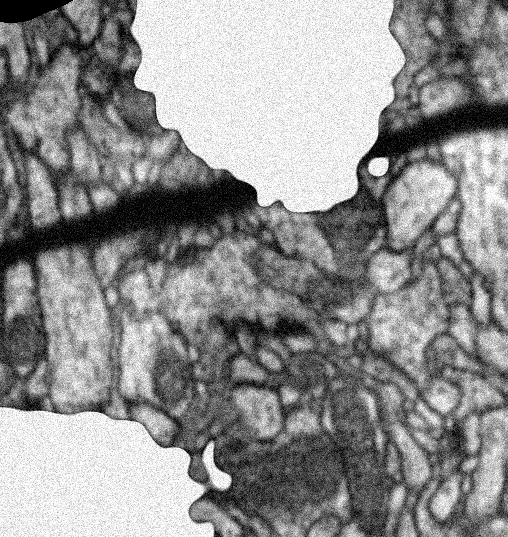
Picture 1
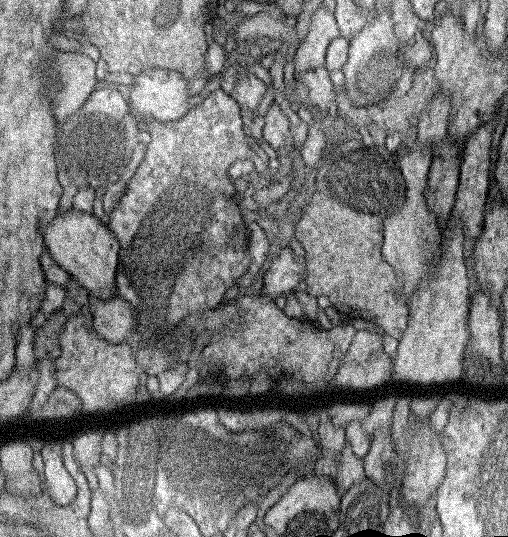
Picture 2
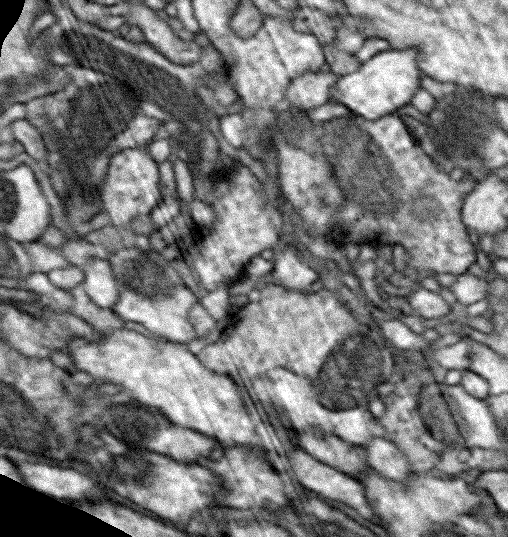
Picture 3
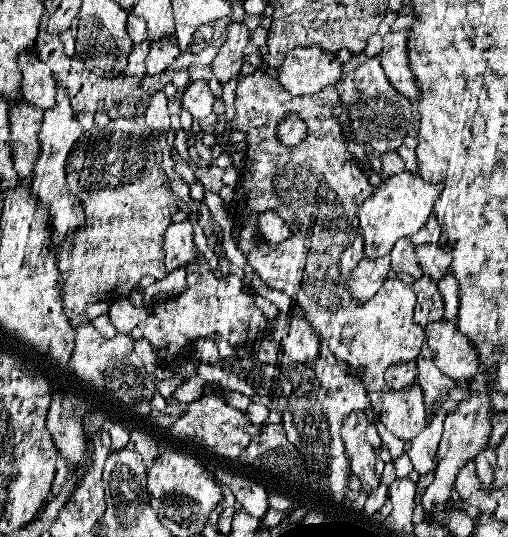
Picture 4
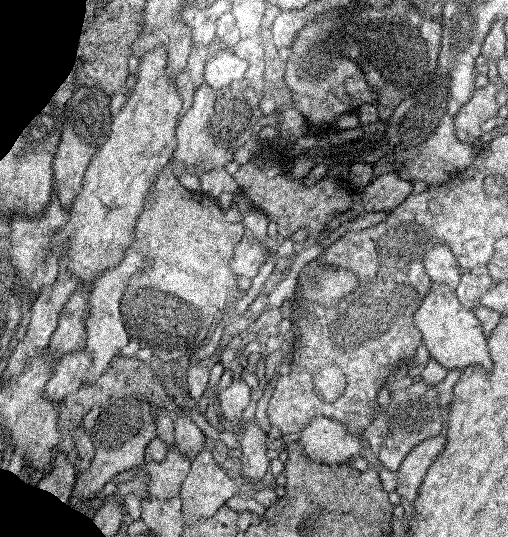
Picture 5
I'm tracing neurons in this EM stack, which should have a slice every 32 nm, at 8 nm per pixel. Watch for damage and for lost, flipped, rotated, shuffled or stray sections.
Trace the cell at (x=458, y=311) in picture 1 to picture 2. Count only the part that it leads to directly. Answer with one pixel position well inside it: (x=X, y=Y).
(x=45, y=384)

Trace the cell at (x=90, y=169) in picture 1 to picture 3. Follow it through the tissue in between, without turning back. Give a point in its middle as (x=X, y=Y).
(x=383, y=455)

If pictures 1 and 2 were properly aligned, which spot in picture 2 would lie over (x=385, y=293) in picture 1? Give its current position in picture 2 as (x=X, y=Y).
(x=119, y=344)

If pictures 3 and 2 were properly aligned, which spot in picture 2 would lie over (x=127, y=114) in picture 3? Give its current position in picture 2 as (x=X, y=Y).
(x=185, y=431)

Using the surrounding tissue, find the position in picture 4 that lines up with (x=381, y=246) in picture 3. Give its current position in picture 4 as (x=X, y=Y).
(x=239, y=165)

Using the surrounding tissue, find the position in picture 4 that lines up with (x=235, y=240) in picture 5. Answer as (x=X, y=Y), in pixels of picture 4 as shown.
(x=158, y=259)

